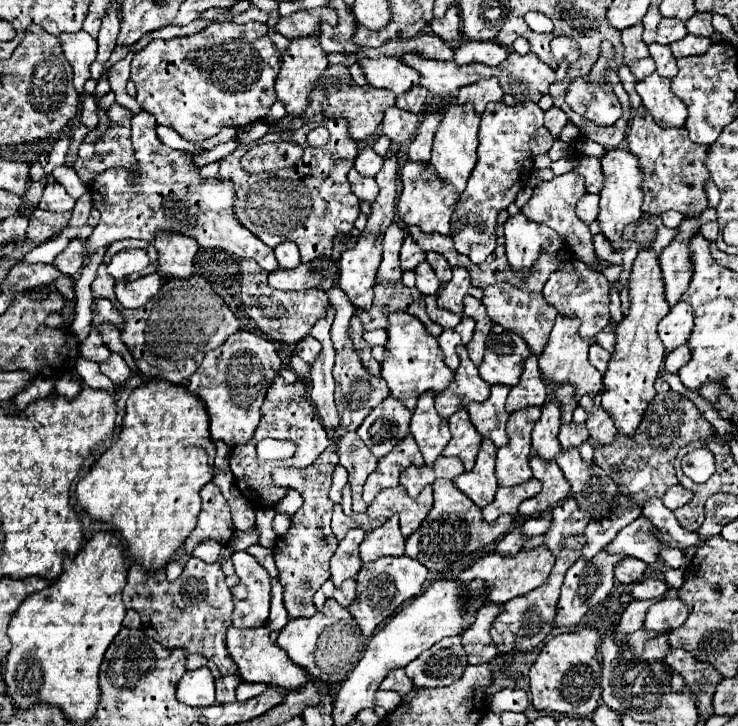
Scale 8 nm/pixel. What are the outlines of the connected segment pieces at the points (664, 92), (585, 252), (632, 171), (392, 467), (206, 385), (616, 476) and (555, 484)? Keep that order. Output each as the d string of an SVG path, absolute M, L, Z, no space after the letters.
M654 72L652 76L646 76L636 84L636 92L640 94L642 104L648 108L658 126L684 126L686 104L672 94L668 78L662 78Z
M568 172L568 174L562 174L562 176L554 176L550 182L542 182L540 186L534 188L532 198L524 204L524 208L520 212L532 222L550 226L562 238L562 244L572 252L574 260L580 260L586 266L590 266L592 270L602 272L606 266L610 266L610 262L606 262L606 260L596 256L594 244L592 244L592 234L590 234L588 226L574 212L574 206L576 206L576 202L580 200L580 196L584 192L586 192L586 188L584 188L584 178L582 176L578 176L574 172Z
M616 148L616 150L608 150L602 156L602 172L604 172L604 186L600 192L600 212L598 212L598 222L600 222L600 230L602 234L610 240L612 248L626 248L628 242L622 240L622 228L630 222L638 222L642 216L642 180L644 180L644 172L640 170L638 158L624 148Z
M412 436L404 438L388 456L380 458L378 468L368 476L364 484L364 502L372 504L372 500L382 488L398 486L400 472L408 466L424 466L422 454Z
M244 330L232 334L222 346L204 356L198 370L184 382L184 386L204 402L210 418L212 440L224 440L228 446L250 440L260 420L260 406L272 380L278 376L280 364L274 342Z
M662 392L656 394L644 412L644 420L636 430L636 436L616 436L614 444L606 444L604 448L596 448L594 462L618 484L620 492L632 498L636 504L646 504L652 498L664 498L666 490L678 484L674 472L676 452L694 442L694 440L712 440L716 434L712 432L710 422L702 416L702 412L682 394Z
M534 456L530 460L530 468L534 472L534 478L538 478L542 482L542 492L520 504L520 508L518 508L520 516L536 516L536 514L564 502L570 494L568 482L564 480L564 474L560 472L558 464L544 464L538 456Z

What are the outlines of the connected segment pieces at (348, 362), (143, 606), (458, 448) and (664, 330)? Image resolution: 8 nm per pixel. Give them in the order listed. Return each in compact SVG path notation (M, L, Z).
M334 284L330 290L328 290L328 298L330 298L330 306L334 308L334 322L332 322L332 342L334 342L334 348L336 348L336 362L334 362L334 380L336 380L336 392L334 392L334 398L336 398L336 404L340 408L340 418L342 418L342 428L344 430L356 430L362 420L370 414L370 410L374 406L378 406L386 396L390 396L390 390L384 382L384 378L378 378L374 374L370 374L358 352L354 350L354 344L348 336L348 328L350 328L350 318L354 316L354 304L348 300L348 296L340 290L338 284Z
M224 546L220 560L214 564L206 564L200 558L190 556L184 572L174 582L166 582L164 570L148 576L140 564L132 564L122 592L124 606L134 608L140 614L144 634L168 648L180 646L190 654L196 652L208 656L216 662L223 677L228 674L240 675L234 660L226 652L226 630L232 624L232 594L224 582L222 562L228 558L228 554L232 554L232 548Z
M466 408L458 410L456 414L452 414L448 418L448 424L450 424L452 440L448 442L448 446L444 448L442 454L444 456L456 456L456 458L460 458L464 462L464 468L470 470L474 466L476 456L478 456L482 436L472 426Z
M678 302L658 324L658 336L664 342L666 352L688 342L692 332L692 308L684 302Z

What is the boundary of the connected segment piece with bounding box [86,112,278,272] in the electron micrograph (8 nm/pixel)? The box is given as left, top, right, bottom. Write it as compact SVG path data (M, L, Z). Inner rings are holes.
M138 112L132 118L132 148L142 174L138 184L132 184L132 178L124 168L108 168L106 172L96 174L90 182L90 194L94 208L100 212L100 224L86 240L88 256L98 248L108 248L124 238L154 242L160 232L176 232L192 236L204 252L218 252L218 264L224 264L226 254L232 254L256 260L266 272L278 270L274 250L238 222L234 214L236 192L232 180L204 180L192 156L162 144L156 136L156 118L148 112Z

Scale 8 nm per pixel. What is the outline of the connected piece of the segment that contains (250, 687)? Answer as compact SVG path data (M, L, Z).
M244 682L244 684L240 684L240 688L236 690L236 700L238 700L238 702L244 702L244 700L248 700L248 698L252 698L252 696L268 690L268 688L270 688L268 684L246 684L246 682Z

